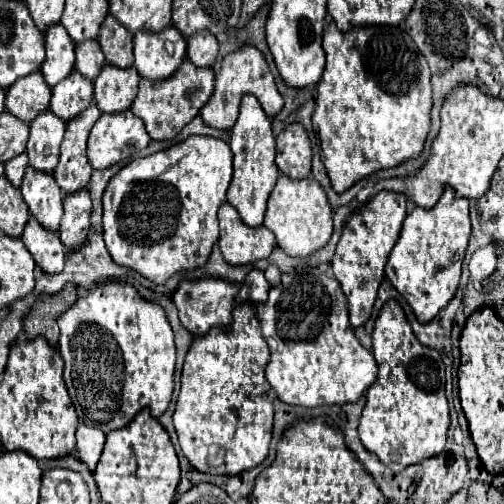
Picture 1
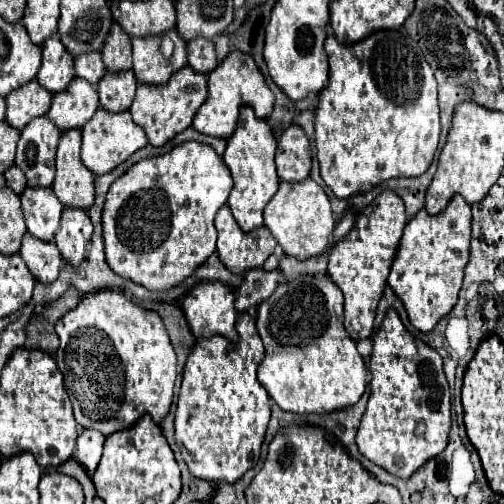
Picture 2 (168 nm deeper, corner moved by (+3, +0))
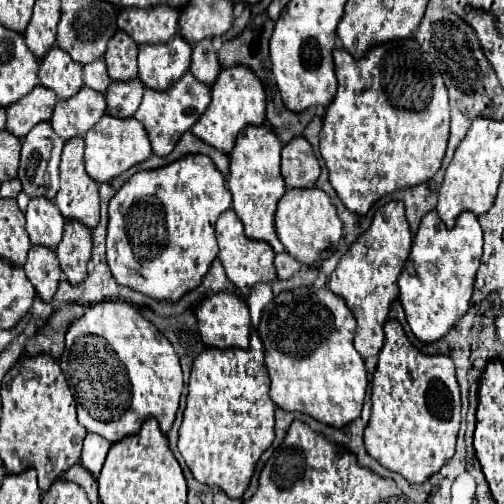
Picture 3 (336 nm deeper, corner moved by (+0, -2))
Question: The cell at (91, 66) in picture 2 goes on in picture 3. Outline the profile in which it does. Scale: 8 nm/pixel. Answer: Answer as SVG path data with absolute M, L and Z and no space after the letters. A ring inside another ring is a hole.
M96 59L94 63L84 65L82 71L84 71L84 73L82 73L82 81L84 81L84 85L90 87L90 89L104 91L104 89L110 85L110 81L112 81L112 79L108 77L108 73L106 73L106 63L104 63L104 59Z

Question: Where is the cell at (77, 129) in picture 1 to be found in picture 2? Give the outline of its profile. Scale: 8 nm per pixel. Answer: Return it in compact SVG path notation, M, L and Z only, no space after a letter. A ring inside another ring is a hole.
M69 129L61 133L57 149L57 175L53 181L53 191L65 207L91 209L95 201L95 175L85 169L81 157L81 129Z

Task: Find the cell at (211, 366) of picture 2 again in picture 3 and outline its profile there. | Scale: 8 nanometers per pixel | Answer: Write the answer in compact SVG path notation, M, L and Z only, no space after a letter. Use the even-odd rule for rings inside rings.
M256 331L250 333L246 351L226 351L208 347L192 365L188 401L180 425L178 451L196 481L218 487L230 497L240 497L254 473L254 467L274 439L274 403L268 397L268 375L264 367L266 351Z

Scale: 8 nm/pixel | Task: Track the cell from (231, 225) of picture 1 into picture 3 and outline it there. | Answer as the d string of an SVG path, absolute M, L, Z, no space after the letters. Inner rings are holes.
M228 209L220 215L220 219L216 221L216 238L219 246L218 258L222 261L228 279L238 287L238 289L246 289L246 287L254 287L256 283L262 281L272 281L276 277L276 269L274 269L274 251L270 247L270 243L266 241L250 241L244 235L244 227L242 221L238 219L238 215Z

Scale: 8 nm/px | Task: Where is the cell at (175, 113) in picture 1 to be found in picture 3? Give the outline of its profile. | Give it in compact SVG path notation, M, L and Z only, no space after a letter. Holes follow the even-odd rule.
M186 71L186 75L182 75L182 79L166 91L154 91L146 87L142 103L134 117L148 131L148 137L152 141L152 151L156 155L168 155L178 143L178 139L200 119L208 103L210 103L210 87L206 83L200 83L194 75L190 75L190 71Z

